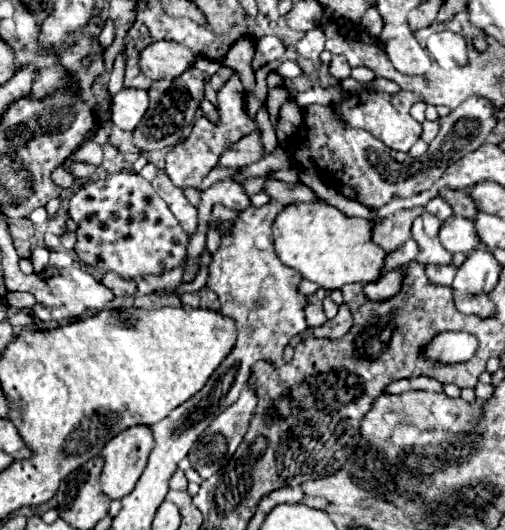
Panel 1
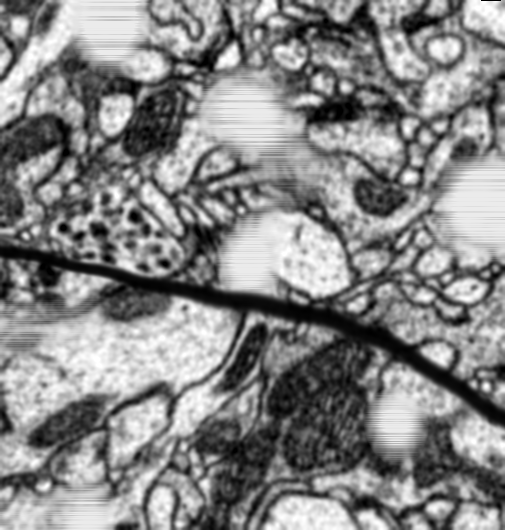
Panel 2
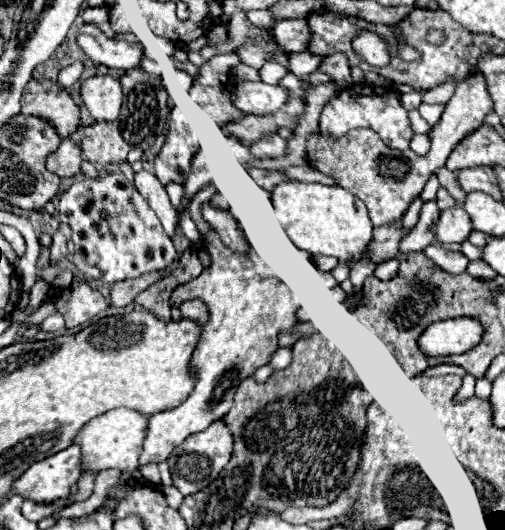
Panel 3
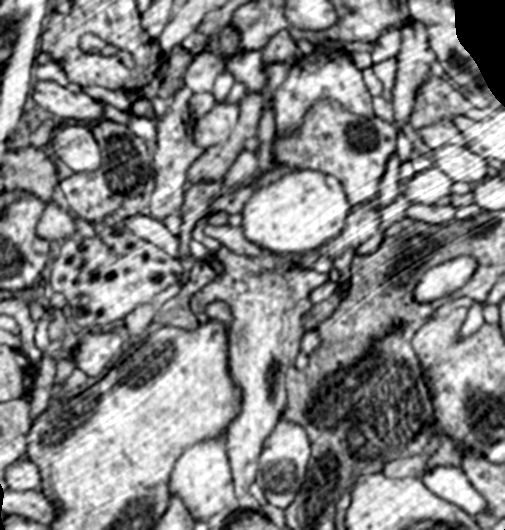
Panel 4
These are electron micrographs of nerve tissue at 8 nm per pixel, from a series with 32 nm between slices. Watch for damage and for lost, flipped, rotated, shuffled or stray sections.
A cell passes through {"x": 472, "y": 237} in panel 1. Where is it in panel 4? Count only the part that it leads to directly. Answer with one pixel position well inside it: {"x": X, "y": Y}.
{"x": 429, "y": 185}

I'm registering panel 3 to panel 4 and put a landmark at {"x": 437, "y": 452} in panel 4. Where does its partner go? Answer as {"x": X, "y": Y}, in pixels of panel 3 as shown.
{"x": 342, "y": 512}

